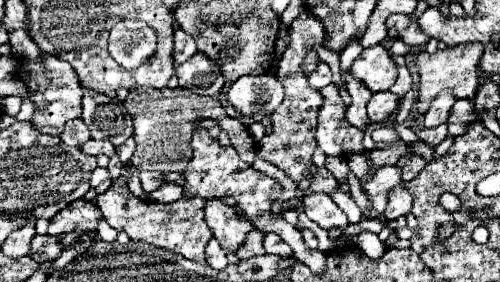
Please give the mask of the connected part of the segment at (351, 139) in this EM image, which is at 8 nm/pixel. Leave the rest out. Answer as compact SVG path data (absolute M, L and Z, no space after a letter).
M328 84L320 92L324 96L324 104L318 112L318 128L316 128L318 148L326 156L336 156L336 158L364 154L364 150L358 150L358 152L344 150L344 146L362 146L364 132L360 128L354 128L346 120L346 106L344 106L336 86Z

